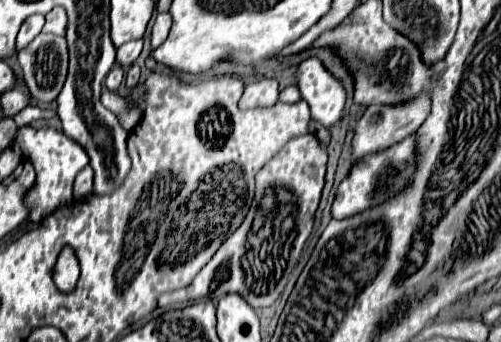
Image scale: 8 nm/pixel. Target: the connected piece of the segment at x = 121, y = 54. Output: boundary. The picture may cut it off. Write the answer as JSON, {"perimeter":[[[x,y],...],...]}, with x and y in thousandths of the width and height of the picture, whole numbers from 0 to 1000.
{"perimeter":[[[265,117],[265,123],[246,129],[234,146],[234,181],[242,193],[261,193],[273,175],[273,164],[281,158],[281,140],[285,140],[285,117]]]}

